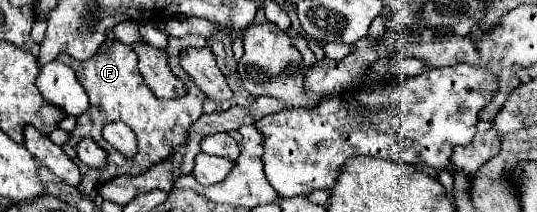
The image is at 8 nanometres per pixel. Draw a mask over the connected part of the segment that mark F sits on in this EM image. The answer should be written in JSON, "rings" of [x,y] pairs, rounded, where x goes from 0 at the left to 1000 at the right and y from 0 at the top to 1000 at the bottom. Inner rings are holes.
{"rings":[[[350,160],[343,179],[313,170],[313,302],[317,302],[320,340],[350,415],[350,453],[339,453],[335,472],[298,472],[298,462],[291,462],[283,443],[283,425],[268,396],[264,349],[257,340],[257,264],[253,264],[250,226],[235,217],[220,189],[212,189],[205,217],[186,217],[186,236],[156,292],[138,283],[138,274],[119,264],[119,255],[112,264],[112,283],[138,330],[142,368],[149,377],[160,443],[168,453],[168,519],[145,557],[142,613],[130,623],[130,670],[123,670],[115,689],[115,708],[130,736],[130,750],[143,774],[149,811],[153,811],[153,858],[145,877],[149,915],[168,915],[179,868],[201,858],[216,830],[261,821],[261,811],[276,802],[283,774],[294,774],[298,755],[309,755],[320,726],[320,698],[328,698],[328,679],[343,679],[343,642],[346,642],[354,585],[365,575],[365,557],[376,547],[376,481],[384,472],[384,453],[369,425],[361,377],[331,297],[335,245],[350,217],[384,217],[384,179],[380,170],[361,170],[361,160]],[[212,566],[231,575],[257,642],[257,774],[242,774],[216,698],[209,698],[190,651],[190,594],[197,575],[212,575]],[[149,651],[171,651],[186,698],[197,708],[197,726],[201,726],[197,764],[201,774],[194,792],[186,792],[186,802],[168,792],[168,783],[160,783],[147,750],[142,750],[138,693],[149,670]]]}

